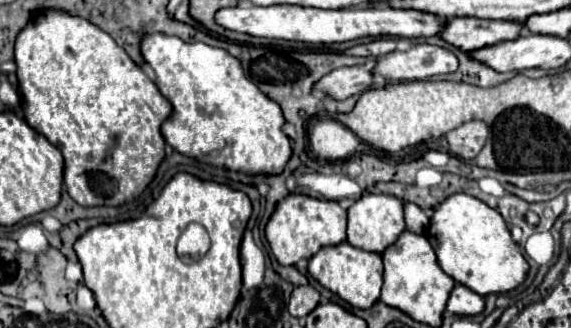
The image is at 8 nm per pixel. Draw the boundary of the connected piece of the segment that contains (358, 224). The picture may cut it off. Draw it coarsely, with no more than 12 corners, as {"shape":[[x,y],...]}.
{"shape":[[365,193],[349,207],[347,241],[383,253],[405,231],[403,201]]}

